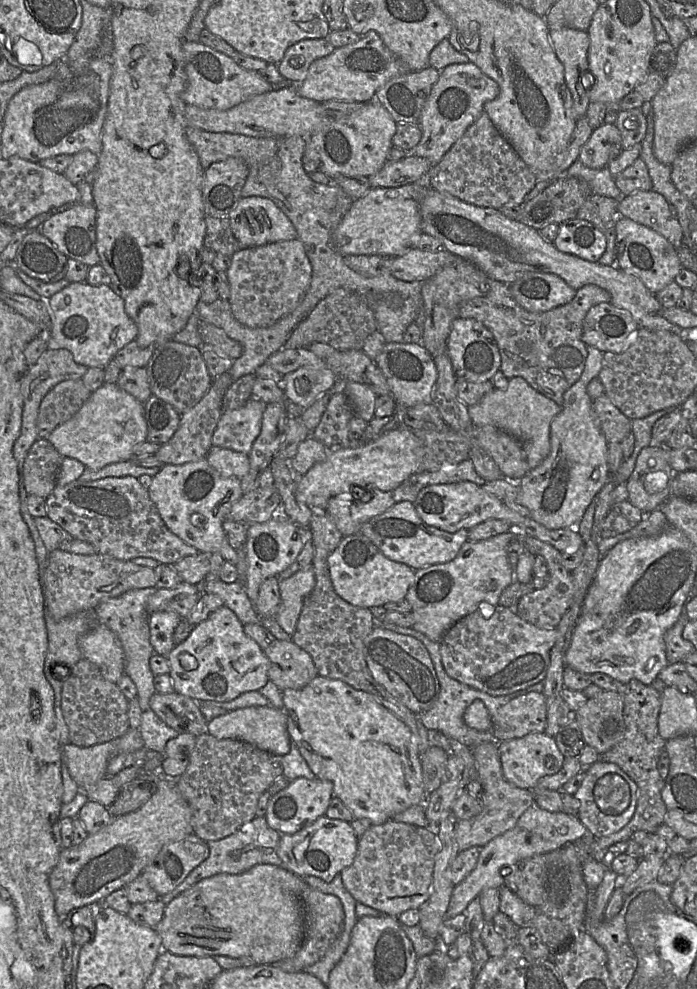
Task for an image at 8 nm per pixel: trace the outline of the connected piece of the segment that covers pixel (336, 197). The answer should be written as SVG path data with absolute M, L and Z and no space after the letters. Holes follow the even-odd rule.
M194 127L186 128L186 138L194 147L201 167L206 170L211 164L228 158L239 158L248 166L249 173L241 190L241 197L259 196L272 200L291 220L312 267L312 276L309 288L304 296L307 300L309 313L316 305L335 290L345 289L359 294L364 298L374 313L377 330L383 335L386 342L403 343L403 335L411 323L420 326L423 334L423 323L425 320L424 304L421 294L423 282L405 282L395 278L389 269L385 268L385 260L394 257L381 257L377 255L346 255L336 250L332 242L332 234L344 215L352 206L354 200L350 198L340 187L329 182L322 185L314 182L303 168L303 157L306 148L306 140L302 136L294 135L281 138L256 138L241 134L226 132L208 132ZM400 296L403 299L401 306L393 305L393 298Z

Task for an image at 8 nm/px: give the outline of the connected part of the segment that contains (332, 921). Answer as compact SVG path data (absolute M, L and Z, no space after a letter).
M308 885L308 888L301 894L301 899L303 904L305 922L305 933L302 945L293 957L276 963L271 963L278 964L279 968L285 972L305 972L305 969L307 967L315 964L324 956L330 945L340 936L343 931L344 910L343 905L337 896L324 894Z

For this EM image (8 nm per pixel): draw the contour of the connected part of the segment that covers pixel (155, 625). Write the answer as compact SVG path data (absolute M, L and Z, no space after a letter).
M159 611L149 616L149 640L155 654L167 656L174 648L173 633L181 617L175 612Z

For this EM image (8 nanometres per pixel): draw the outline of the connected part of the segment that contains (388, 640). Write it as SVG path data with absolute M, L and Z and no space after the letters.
M381 626L373 628L365 638L364 655L373 678L413 713L420 715L431 709L440 693L440 683L429 652L421 641Z

